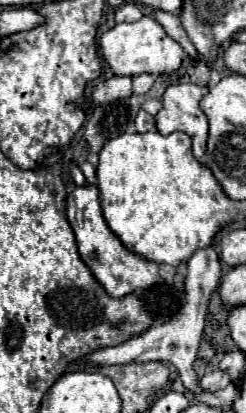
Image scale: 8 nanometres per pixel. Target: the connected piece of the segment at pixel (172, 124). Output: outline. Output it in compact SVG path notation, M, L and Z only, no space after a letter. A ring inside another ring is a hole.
M176 84L168 86L164 96L162 96L162 110L156 114L156 128L160 134L170 134L170 132L186 132L192 138L192 148L194 156L202 162L204 152L206 152L206 138L208 138L208 118L200 110L198 102L202 100L204 92L208 92L208 86L198 86L198 84Z

